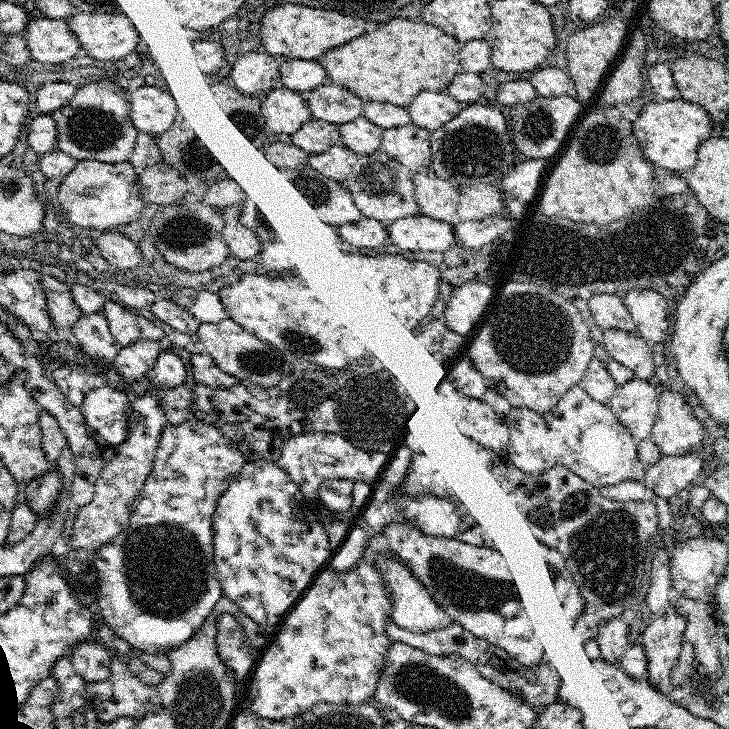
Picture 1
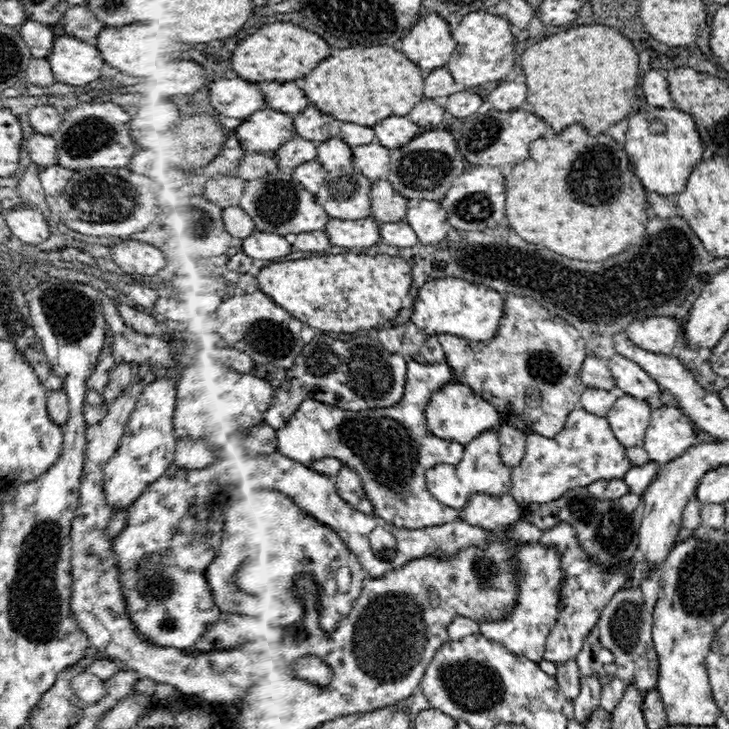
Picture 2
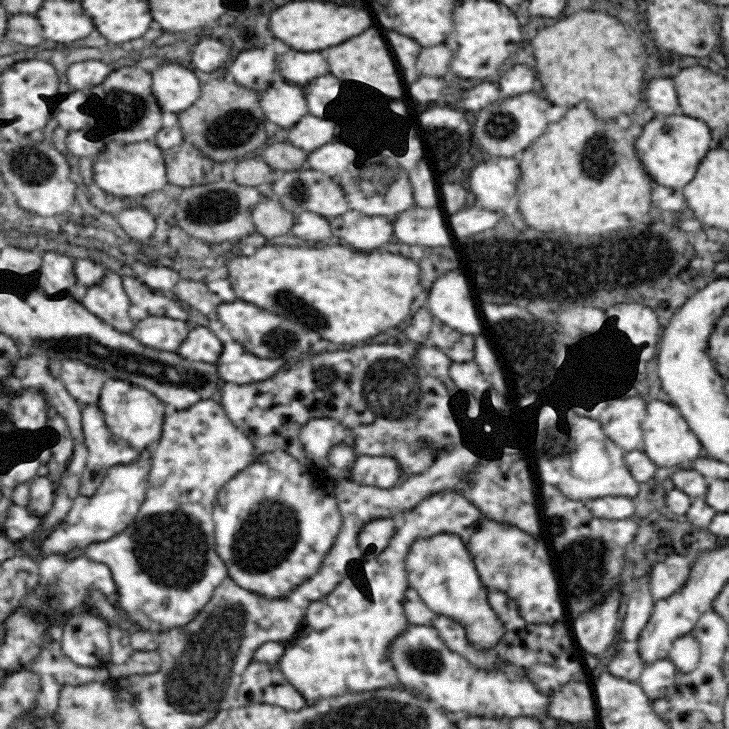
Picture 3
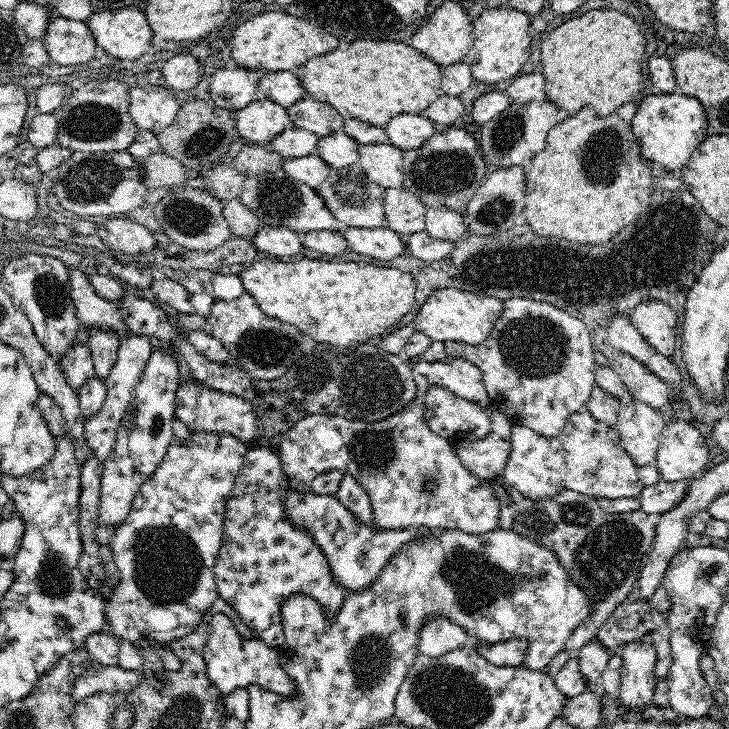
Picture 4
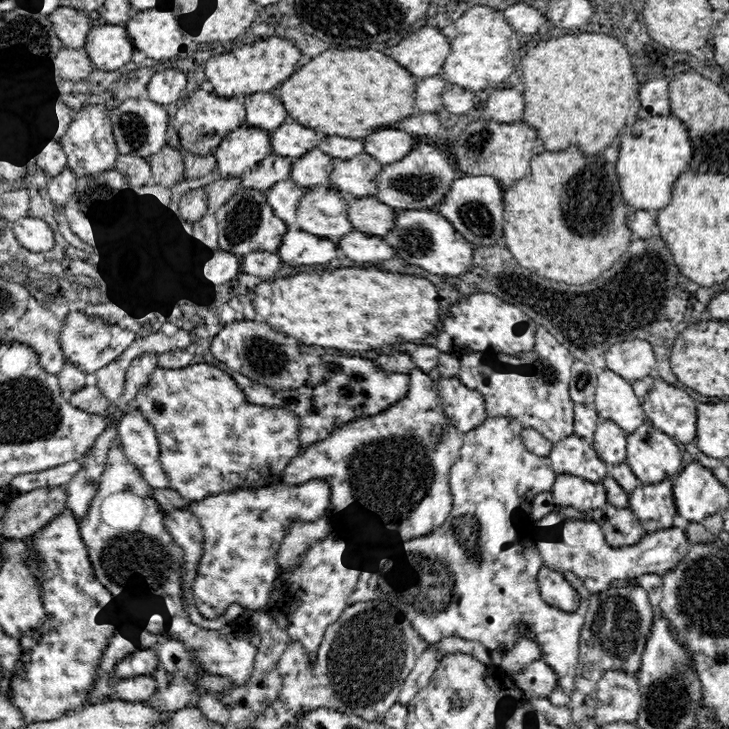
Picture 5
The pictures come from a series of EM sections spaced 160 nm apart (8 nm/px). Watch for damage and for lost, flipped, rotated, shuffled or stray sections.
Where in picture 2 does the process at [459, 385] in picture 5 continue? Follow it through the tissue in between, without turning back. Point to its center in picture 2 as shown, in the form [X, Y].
[458, 414]

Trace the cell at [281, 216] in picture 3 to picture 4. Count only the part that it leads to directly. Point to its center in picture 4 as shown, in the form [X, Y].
[244, 224]

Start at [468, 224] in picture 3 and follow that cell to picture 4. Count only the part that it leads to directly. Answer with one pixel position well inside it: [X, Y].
[421, 246]

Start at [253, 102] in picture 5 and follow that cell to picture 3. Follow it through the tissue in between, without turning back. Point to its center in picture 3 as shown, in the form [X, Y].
[299, 68]

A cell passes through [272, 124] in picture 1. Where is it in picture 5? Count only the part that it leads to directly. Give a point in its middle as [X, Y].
[242, 150]

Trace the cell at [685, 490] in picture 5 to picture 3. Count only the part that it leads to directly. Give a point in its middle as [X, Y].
[724, 496]

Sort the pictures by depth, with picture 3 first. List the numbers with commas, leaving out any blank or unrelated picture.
3, 1, 4, 2, 5

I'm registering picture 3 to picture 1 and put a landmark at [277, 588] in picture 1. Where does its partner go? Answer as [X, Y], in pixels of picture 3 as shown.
[282, 573]

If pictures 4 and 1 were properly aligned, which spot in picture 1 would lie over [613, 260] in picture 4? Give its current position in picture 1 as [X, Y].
[609, 256]

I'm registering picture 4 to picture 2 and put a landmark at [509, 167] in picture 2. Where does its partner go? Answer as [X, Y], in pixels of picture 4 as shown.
[524, 169]

